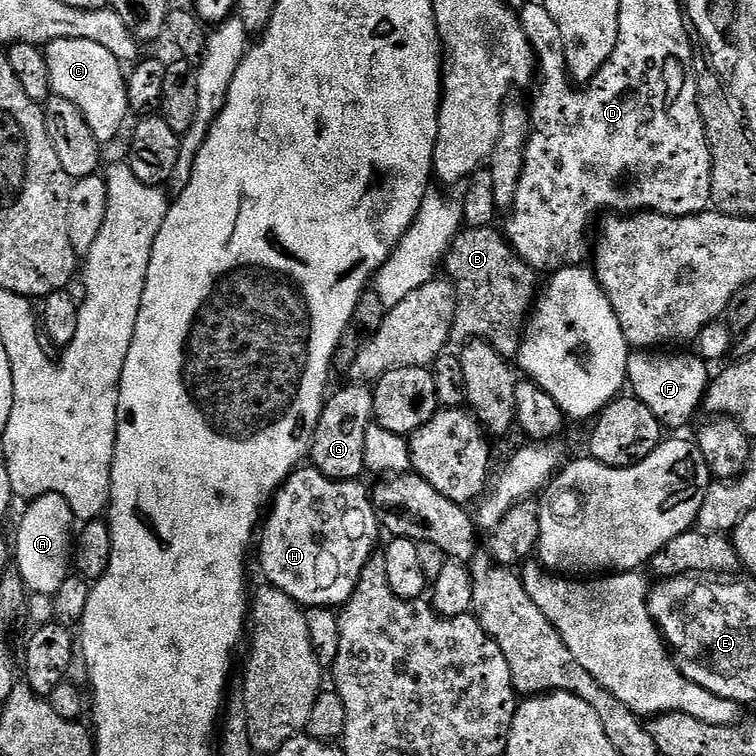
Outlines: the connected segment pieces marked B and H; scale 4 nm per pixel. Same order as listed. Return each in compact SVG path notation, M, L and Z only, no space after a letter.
M465 227L461 230L452 239L448 255L442 261L442 268L443 271L448 271L445 272L447 279L452 281L456 290L456 317L452 323L452 340L485 340L490 346L494 346L494 350L498 350L498 354L506 358L515 357L520 350L520 341L524 338L526 321L538 296L537 273L512 251L507 239L495 227Z
M301 466L280 485L271 501L270 511L263 521L262 535L258 540L260 568L264 571L265 578L278 591L284 592L280 594L296 601L297 605L305 609L336 610L347 604L354 594L366 562L377 551L376 535L382 532L378 513L372 509L372 500L362 485L363 483L355 480L331 480L330 477L323 476L317 468Z

